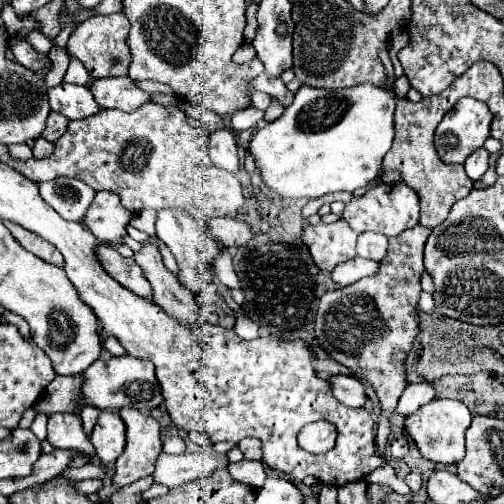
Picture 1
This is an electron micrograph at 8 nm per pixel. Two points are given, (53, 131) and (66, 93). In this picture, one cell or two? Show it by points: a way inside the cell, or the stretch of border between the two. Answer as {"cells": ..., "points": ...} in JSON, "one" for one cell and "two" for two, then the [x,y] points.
{"cells":"two","points":[[51,111],[59,112],[60,114],[62,114],[62,116],[66,116],[66,118],[68,118],[68,120],[71,121]]}

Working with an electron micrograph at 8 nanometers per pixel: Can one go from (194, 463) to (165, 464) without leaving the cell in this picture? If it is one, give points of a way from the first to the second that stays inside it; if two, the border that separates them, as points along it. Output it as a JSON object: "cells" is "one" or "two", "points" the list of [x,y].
{"cells":"one","points":[[180,463]]}

